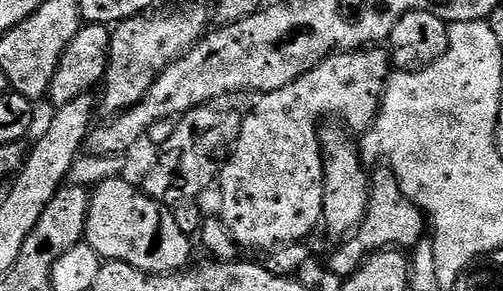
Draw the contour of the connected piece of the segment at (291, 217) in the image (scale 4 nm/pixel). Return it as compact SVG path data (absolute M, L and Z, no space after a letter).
M387 50L337 51L310 69L310 73L290 81L290 85L282 85L282 89L269 91L257 98L260 100L253 105L252 112L239 124L234 146L218 180L218 215L237 245L241 248L253 247L256 251L268 251L271 247L280 249L289 243L304 243L307 235L316 226L321 226L324 217L324 152L320 149L320 118L323 115L337 115L341 119L337 120L345 128L356 133L367 131L380 112L389 74Z

